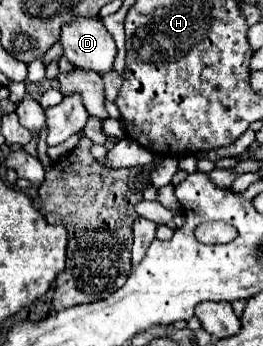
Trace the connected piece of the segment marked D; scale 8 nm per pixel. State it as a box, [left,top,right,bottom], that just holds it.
[61,17,117,75]

